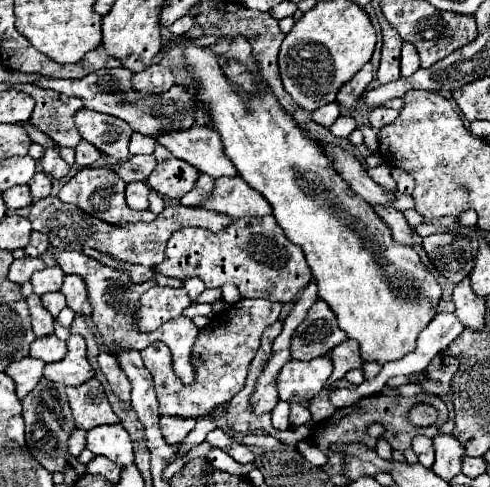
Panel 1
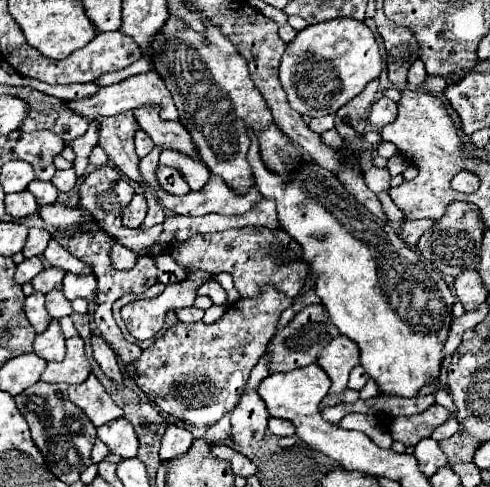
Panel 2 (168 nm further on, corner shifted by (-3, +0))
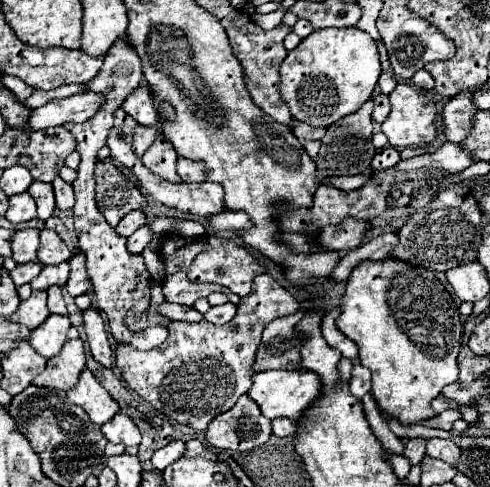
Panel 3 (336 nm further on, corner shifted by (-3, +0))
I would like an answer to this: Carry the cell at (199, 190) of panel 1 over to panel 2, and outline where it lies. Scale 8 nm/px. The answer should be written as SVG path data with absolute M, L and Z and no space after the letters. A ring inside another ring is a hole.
M175 149L163 151L159 157L159 163L167 165L167 167L175 167L183 175L183 179L187 181L191 191L199 191L199 187L203 187L203 183L207 183L207 179L211 177L211 171L207 171L203 161L193 159Z

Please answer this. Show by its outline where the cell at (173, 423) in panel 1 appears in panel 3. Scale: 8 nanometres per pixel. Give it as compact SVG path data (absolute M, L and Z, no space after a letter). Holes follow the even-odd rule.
M171 441L171 443L167 443L165 447L161 447L159 451L155 451L155 455L153 455L153 467L157 469L157 471L163 471L165 467L169 467L171 463L175 463L179 457L183 457L185 455L185 441Z

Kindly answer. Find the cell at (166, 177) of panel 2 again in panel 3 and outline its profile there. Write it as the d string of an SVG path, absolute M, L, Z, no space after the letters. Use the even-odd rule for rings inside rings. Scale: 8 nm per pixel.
M159 135L143 155L143 163L149 167L149 171L153 171L155 175L163 177L169 183L181 183L175 171L175 161L177 161L177 151L171 147L171 143L167 143L163 135Z

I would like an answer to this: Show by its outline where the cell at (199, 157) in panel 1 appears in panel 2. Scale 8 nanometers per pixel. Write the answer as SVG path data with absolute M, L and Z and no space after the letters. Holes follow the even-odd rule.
M141 105L133 109L133 115L139 123L139 127L153 139L155 145L161 145L165 149L177 149L185 151L185 155L193 155L197 159L197 151L191 143L191 137L187 135L187 129L175 121L167 123L159 117L159 107L155 105Z

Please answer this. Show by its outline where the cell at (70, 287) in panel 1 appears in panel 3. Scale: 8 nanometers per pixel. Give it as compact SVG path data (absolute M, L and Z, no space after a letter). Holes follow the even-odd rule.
M81 253L73 255L69 259L69 267L71 267L71 273L69 273L69 279L67 279L67 291L71 297L77 297L77 295L83 295L91 289L91 281L87 277L87 271L85 271L85 259Z

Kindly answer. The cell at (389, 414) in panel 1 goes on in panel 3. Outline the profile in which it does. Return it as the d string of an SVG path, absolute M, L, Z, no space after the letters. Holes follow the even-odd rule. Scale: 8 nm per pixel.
M447 409L447 411L443 411L443 413L437 415L437 417L425 419L423 425L425 425L425 427L433 427L433 429L445 429L445 431L449 431L451 425L453 425L453 421L459 419L459 417L461 417L459 411L455 411L455 409Z

